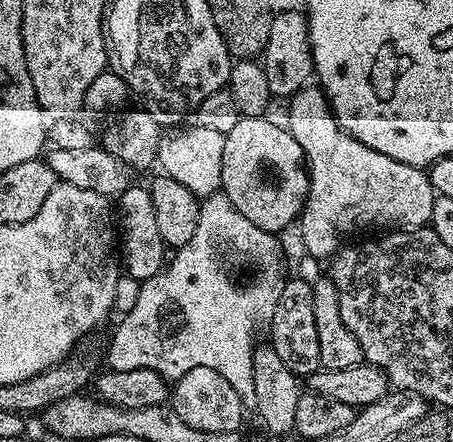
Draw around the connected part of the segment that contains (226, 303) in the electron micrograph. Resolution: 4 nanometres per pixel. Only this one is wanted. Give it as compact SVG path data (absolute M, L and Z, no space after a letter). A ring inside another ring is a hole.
M222 192L214 193L203 199L198 212L198 228L194 228L194 236L186 240L177 249L174 261L167 263L164 269L154 277L139 283L140 291L132 302L132 307L124 314L124 319L116 326L112 334L112 343L108 346L108 370L130 372L130 368L150 368L163 378L175 380L190 372L190 368L214 368L218 376L226 376L230 380L230 388L238 392L241 402L255 403L254 392L254 360L256 345L254 334L257 326L269 329L272 325L275 309L278 308L279 297L290 276L286 262L286 252L277 233L258 228L233 207ZM230 244L235 250L250 256L256 263L260 274L253 280L250 297L247 292L238 288L230 275L224 271L220 263L220 246Z

